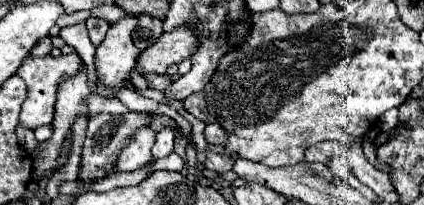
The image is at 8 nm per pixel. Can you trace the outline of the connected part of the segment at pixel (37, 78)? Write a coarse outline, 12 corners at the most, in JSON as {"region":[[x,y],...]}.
{"region":[[76,51],[28,57],[18,75],[28,85],[20,123],[54,119],[60,83],[78,75]]}

